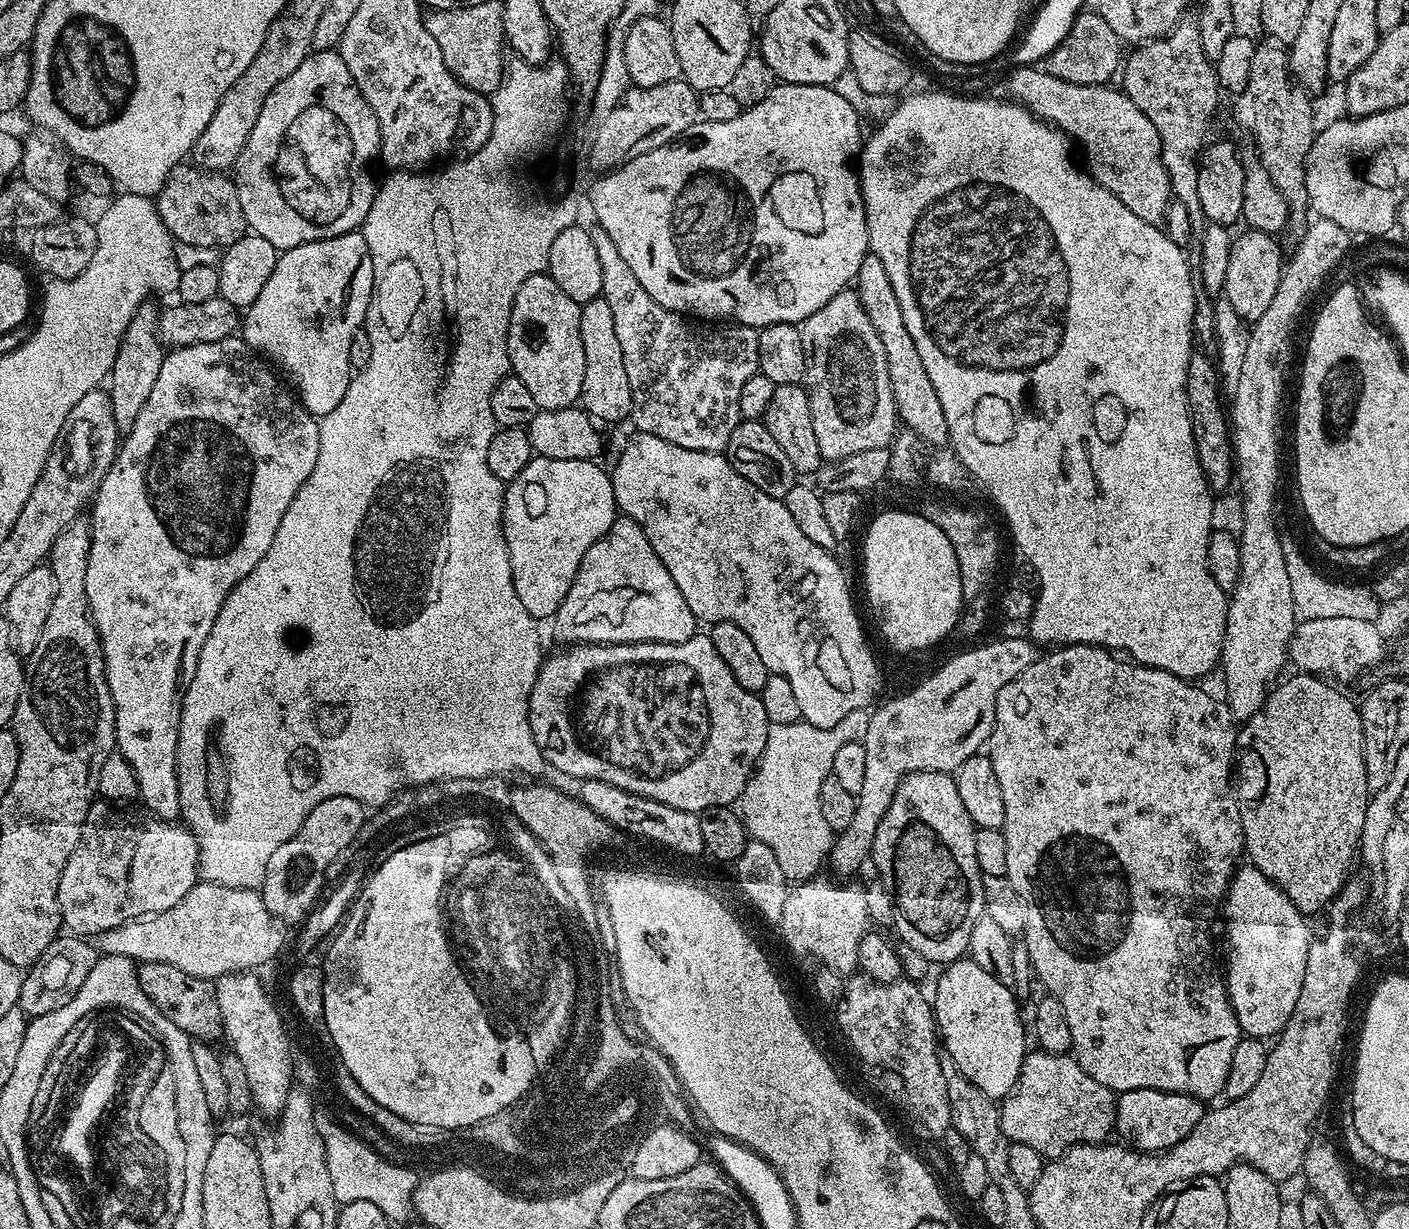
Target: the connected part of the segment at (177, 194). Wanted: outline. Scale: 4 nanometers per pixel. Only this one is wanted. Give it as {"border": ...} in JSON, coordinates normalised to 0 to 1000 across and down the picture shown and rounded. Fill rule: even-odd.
{"border":[[[131,132],[118,145],[109,165],[123,196],[158,203],[175,191],[177,184],[175,174],[172,174],[172,164],[169,164],[167,146],[160,144],[159,140],[143,138]]]}

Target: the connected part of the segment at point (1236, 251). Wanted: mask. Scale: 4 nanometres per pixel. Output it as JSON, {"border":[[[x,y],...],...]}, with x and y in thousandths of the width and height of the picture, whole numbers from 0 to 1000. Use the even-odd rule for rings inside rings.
{"border":[[[883,187],[881,192],[878,191],[873,200],[873,210],[870,219],[870,229],[869,230],[868,243],[876,249],[880,258],[884,262],[889,262],[896,258],[896,255],[901,251],[901,246],[904,243],[904,239],[907,238],[907,231],[909,221],[913,214],[913,208],[908,206],[908,199],[905,191],[901,189],[889,189]]]}

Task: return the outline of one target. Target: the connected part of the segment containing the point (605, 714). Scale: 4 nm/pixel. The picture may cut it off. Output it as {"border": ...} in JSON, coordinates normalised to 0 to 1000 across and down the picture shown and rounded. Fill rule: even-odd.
{"border":[[[495,516],[487,522],[480,524],[407,524],[400,529],[401,531],[395,531],[390,537],[388,535],[384,539],[380,554],[375,565],[376,594],[379,597],[379,604],[382,604],[389,621],[407,633],[424,633],[451,648],[478,656],[478,659],[496,662],[502,657],[520,656],[524,652],[529,636],[533,633],[537,622],[539,621],[539,614],[544,607],[546,590],[544,584],[544,578],[541,578],[539,566],[524,558],[524,552],[518,548],[518,542],[512,539],[510,529],[507,529],[507,522],[502,516]]]}

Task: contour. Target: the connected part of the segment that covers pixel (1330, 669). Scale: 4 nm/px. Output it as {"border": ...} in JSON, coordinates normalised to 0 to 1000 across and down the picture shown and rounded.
{"border":[[[957,502],[923,504],[915,524],[915,538],[925,548],[958,555],[980,539],[984,524],[978,510],[977,506]]]}

